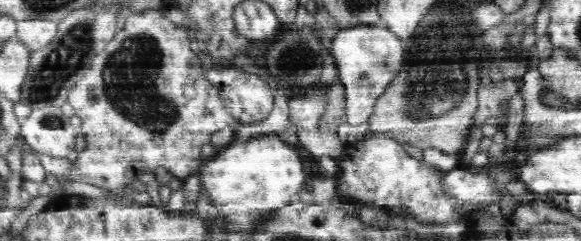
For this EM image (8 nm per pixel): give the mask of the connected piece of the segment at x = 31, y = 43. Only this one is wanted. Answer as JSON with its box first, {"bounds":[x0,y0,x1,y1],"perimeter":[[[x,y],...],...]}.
{"bounds":[16,19,57,51],"perimeter":[[[47,19],[16,21],[16,37],[31,51],[47,46],[56,35],[57,22]]]}

